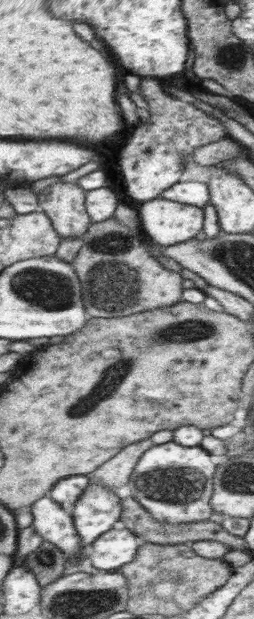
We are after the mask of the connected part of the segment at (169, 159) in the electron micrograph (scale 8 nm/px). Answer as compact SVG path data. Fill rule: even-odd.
M141 76L141 95L148 102L151 117L142 120L120 154L127 193L141 203L162 198L165 191L177 186L187 171L186 158L201 146L228 137L225 125L193 105L168 94L160 78Z

